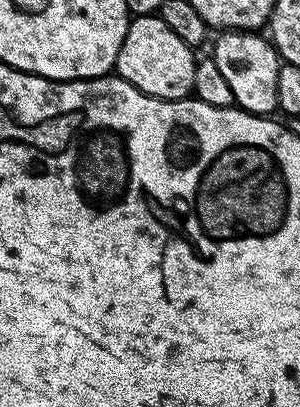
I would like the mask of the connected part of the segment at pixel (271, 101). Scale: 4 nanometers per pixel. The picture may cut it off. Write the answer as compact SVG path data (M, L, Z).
M232 29L218 34L213 56L221 75L233 90L235 105L246 113L271 115L279 109L277 103L277 71L281 58L275 46L262 32Z

